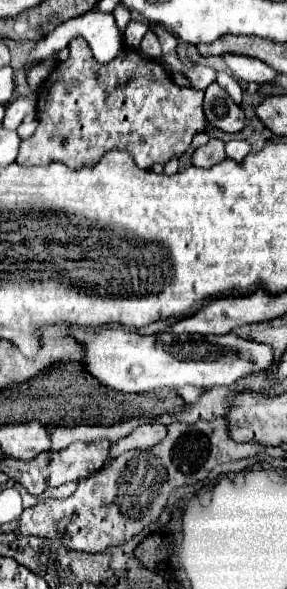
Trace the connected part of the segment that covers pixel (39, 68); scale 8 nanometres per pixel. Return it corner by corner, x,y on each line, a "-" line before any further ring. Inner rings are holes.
52,55
52,57
46,57
40,65
36,65
36,67
30,71
30,75
28,75
28,83
30,83
30,87
36,89
36,87
50,75
50,71
54,69
56,63
58,63
58,55

